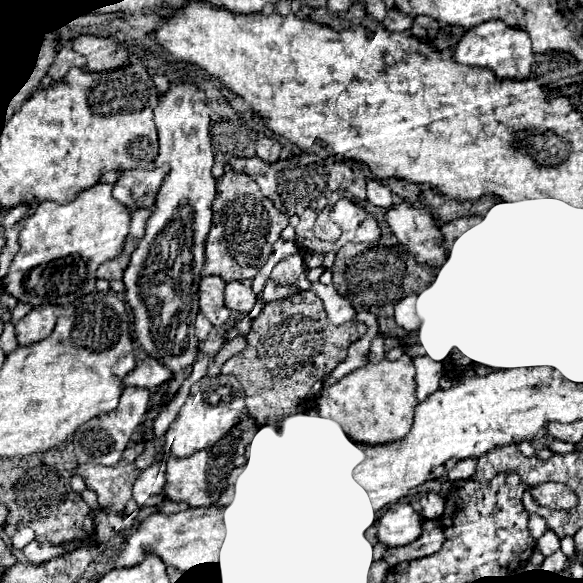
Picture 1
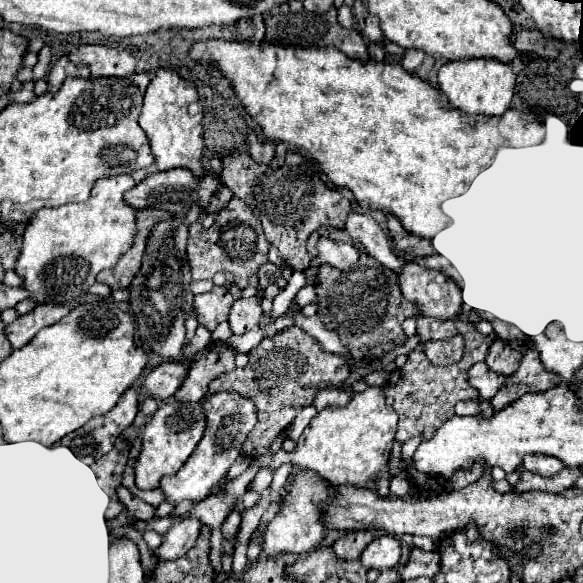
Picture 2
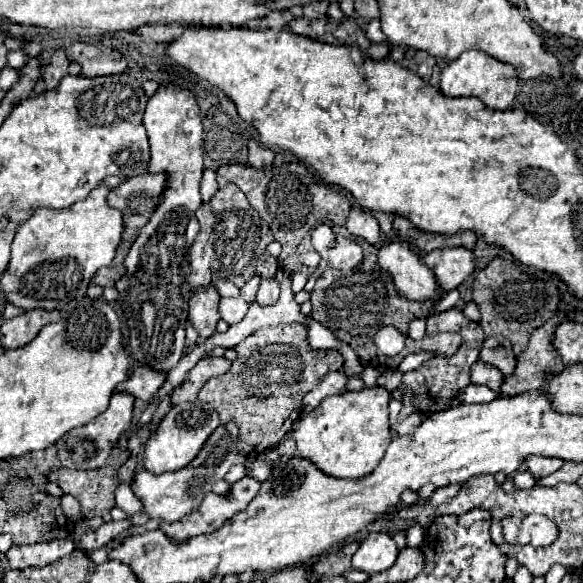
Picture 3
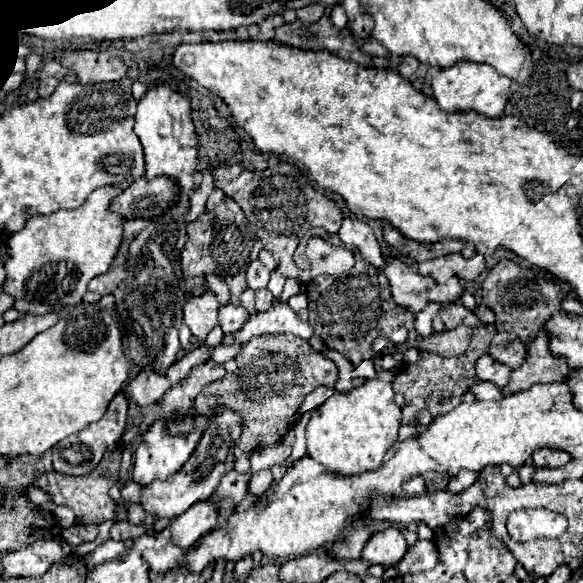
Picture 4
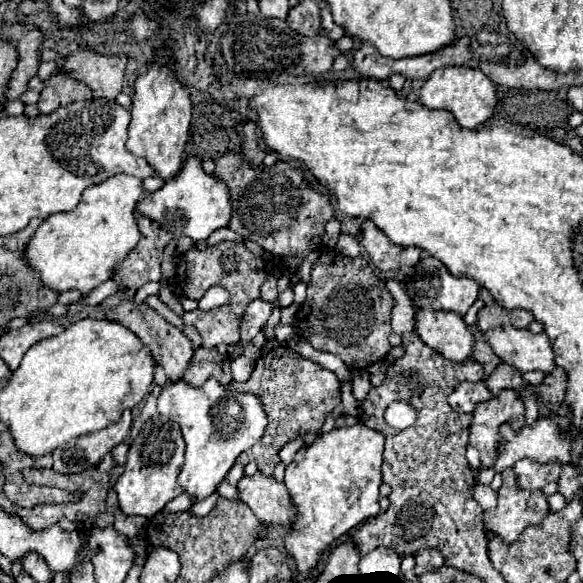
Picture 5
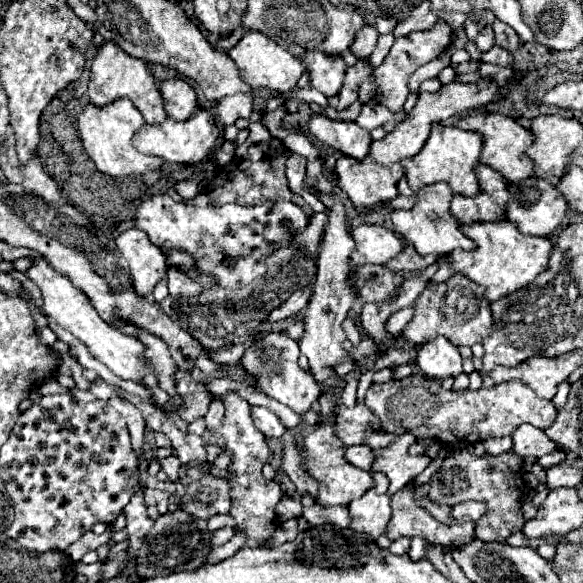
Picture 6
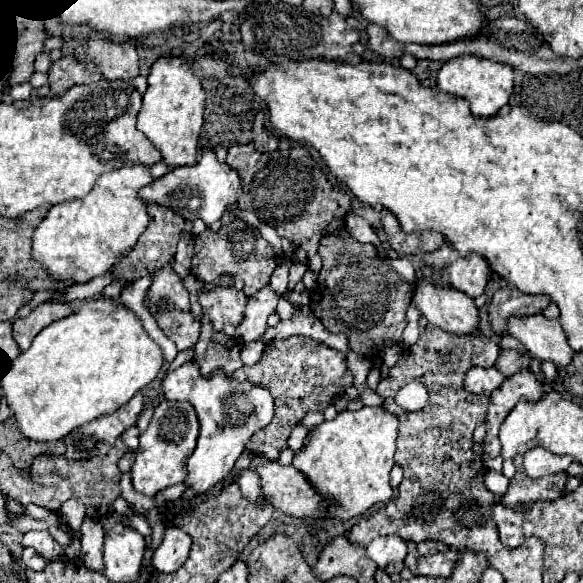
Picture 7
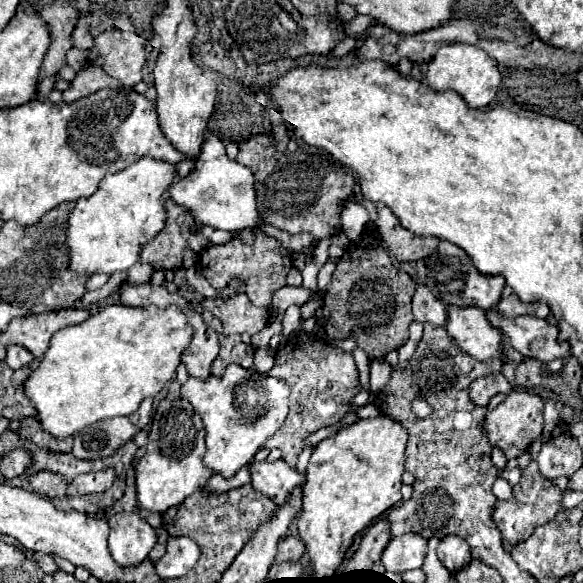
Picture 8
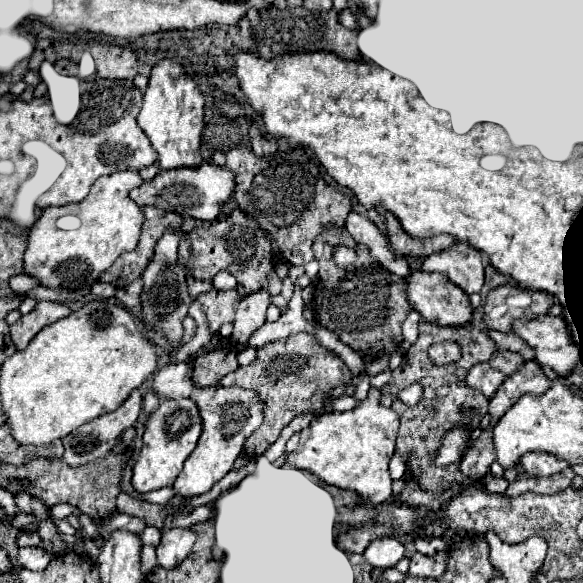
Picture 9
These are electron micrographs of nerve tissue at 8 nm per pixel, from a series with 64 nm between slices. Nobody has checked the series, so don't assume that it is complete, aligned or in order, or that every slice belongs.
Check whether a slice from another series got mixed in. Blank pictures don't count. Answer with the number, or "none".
6

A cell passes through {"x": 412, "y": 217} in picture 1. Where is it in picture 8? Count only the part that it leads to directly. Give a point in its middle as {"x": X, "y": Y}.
{"x": 469, "y": 327}

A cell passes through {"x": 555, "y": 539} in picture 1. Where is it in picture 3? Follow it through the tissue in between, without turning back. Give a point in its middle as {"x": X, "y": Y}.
{"x": 523, "y": 579}

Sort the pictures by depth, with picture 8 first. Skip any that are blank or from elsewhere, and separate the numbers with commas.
8, 5, 7, 9, 2, 4, 3, 1

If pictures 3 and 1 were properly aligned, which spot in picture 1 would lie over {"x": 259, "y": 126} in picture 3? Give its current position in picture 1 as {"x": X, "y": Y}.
{"x": 267, "y": 115}

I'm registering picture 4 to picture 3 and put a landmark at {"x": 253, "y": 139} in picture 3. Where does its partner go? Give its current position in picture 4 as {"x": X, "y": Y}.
{"x": 246, "y": 145}

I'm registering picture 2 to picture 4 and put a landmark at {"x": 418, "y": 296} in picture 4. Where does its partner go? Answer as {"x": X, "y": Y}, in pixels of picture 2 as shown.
{"x": 425, "y": 290}

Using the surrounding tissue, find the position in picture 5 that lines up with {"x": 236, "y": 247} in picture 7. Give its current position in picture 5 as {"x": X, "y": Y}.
{"x": 222, "y": 263}

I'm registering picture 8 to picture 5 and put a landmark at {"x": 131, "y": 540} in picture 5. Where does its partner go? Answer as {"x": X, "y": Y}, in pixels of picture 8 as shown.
{"x": 151, "y": 528}

